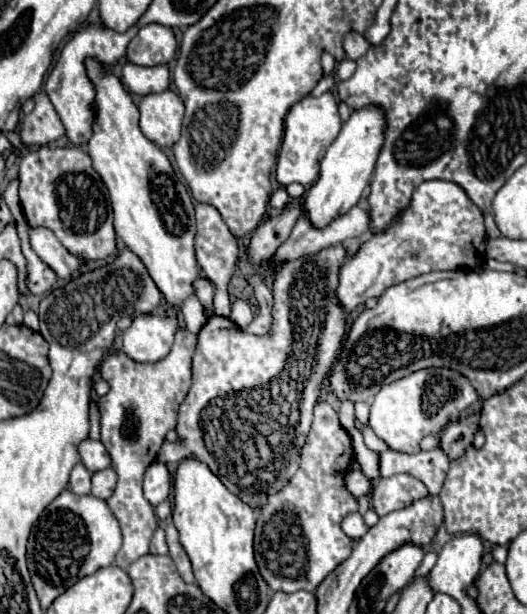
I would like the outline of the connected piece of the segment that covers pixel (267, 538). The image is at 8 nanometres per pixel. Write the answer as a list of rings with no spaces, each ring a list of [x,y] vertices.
[[[317,402],[311,430],[307,434],[305,446],[301,448],[301,464],[297,474],[289,480],[289,484],[277,494],[267,498],[267,504],[257,512],[257,528],[255,528],[255,560],[261,570],[261,576],[269,584],[271,590],[281,592],[315,592],[315,588],[341,564],[349,558],[355,542],[341,530],[341,522],[345,516],[359,510],[357,500],[345,488],[345,474],[349,472],[355,460],[351,438],[345,428],[339,424],[337,412],[327,402]]]

